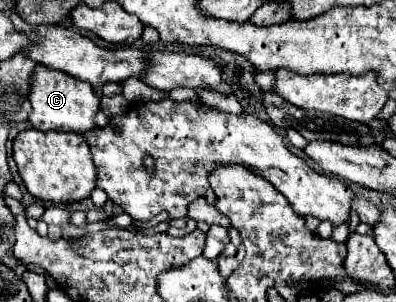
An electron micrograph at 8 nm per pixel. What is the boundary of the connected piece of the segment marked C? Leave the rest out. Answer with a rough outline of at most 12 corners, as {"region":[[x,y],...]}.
{"region":[[36,66],[28,100],[36,130],[94,128],[88,82]]}

